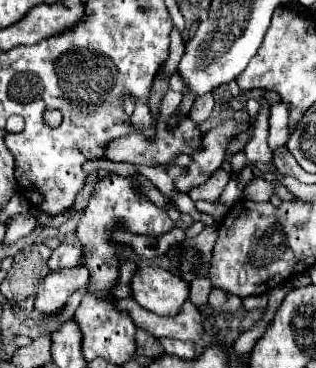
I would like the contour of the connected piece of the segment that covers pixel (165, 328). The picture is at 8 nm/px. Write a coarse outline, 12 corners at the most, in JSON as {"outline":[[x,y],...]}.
{"outline":[[132,298],[118,308],[136,326],[158,338],[198,342],[204,316],[190,300],[174,318],[136,306]]}

